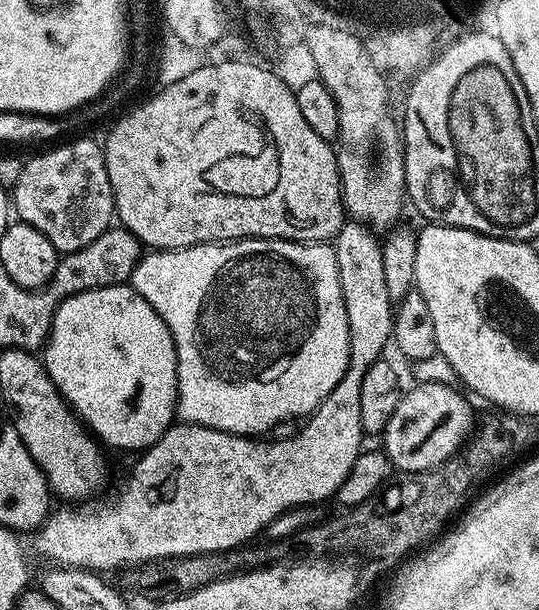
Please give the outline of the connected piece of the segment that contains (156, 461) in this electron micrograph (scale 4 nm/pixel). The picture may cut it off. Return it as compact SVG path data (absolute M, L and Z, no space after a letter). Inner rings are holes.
M347 221L337 230L331 246L339 265L339 285L347 313L349 365L335 389L304 422L303 429L293 439L263 443L261 439L232 435L198 423L174 422L159 441L138 458L142 459L134 465L133 476L122 485L114 499L97 497L88 505L61 505L65 507L58 511L56 508L32 536L33 547L39 554L63 567L109 573L105 571L113 571L116 567L132 569L152 559L231 551L256 540L253 538L257 533L262 534L283 512L315 505L311 503L331 499L337 493L363 450L365 434L360 416L360 390L367 369L381 358L387 339L393 337L395 303L387 293L382 242L366 224Z

